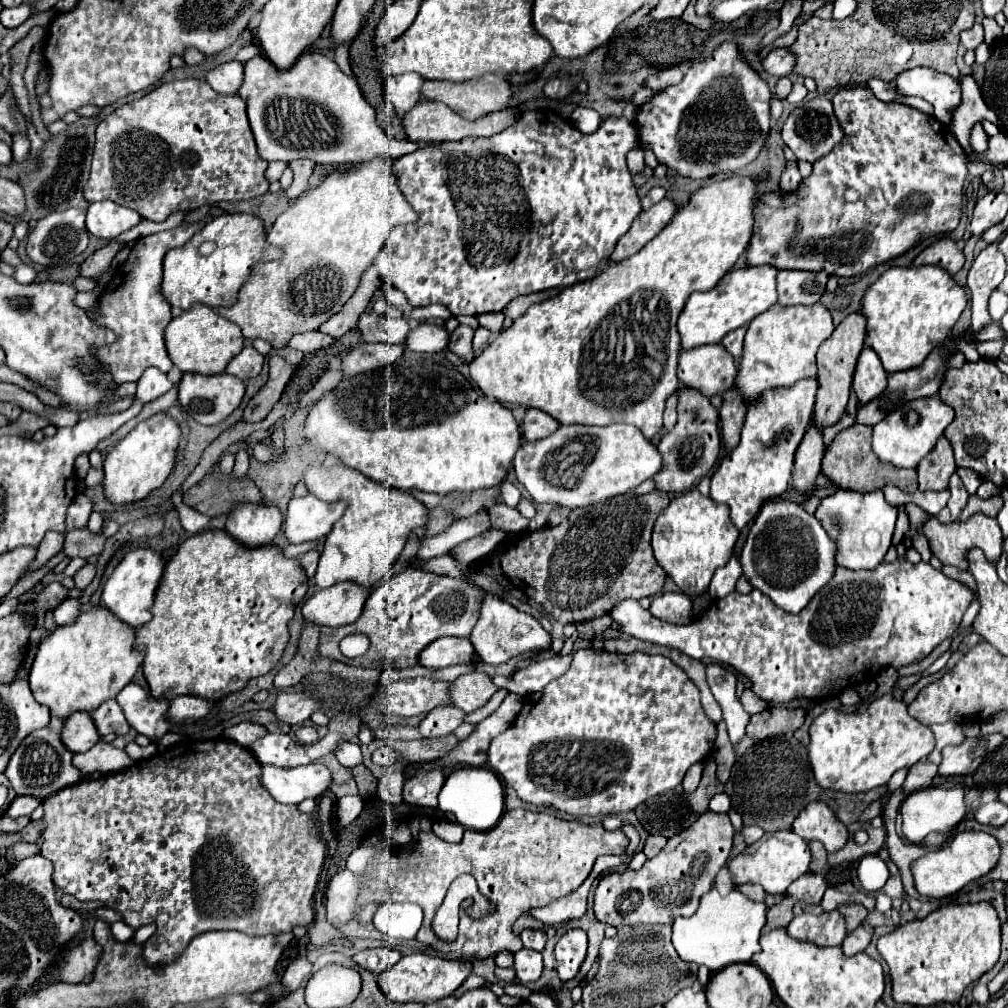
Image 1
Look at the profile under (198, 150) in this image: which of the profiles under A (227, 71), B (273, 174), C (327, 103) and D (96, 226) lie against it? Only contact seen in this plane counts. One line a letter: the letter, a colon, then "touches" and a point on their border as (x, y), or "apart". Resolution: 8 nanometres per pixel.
A: touches (218, 91)
B: touches (265, 175)
C: touches (251, 129)
D: touches (119, 204)

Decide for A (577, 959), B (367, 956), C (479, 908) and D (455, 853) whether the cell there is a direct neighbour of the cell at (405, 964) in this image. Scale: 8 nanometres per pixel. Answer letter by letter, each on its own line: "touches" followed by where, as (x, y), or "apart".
A: apart
B: touches (391, 965)
C: apart
D: touches (460, 957)

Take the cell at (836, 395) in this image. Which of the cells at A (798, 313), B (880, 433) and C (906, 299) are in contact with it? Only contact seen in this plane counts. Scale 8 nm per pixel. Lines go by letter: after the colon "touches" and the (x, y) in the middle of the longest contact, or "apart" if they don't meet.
A: touches (818, 348)
B: apart
C: touches (865, 326)

